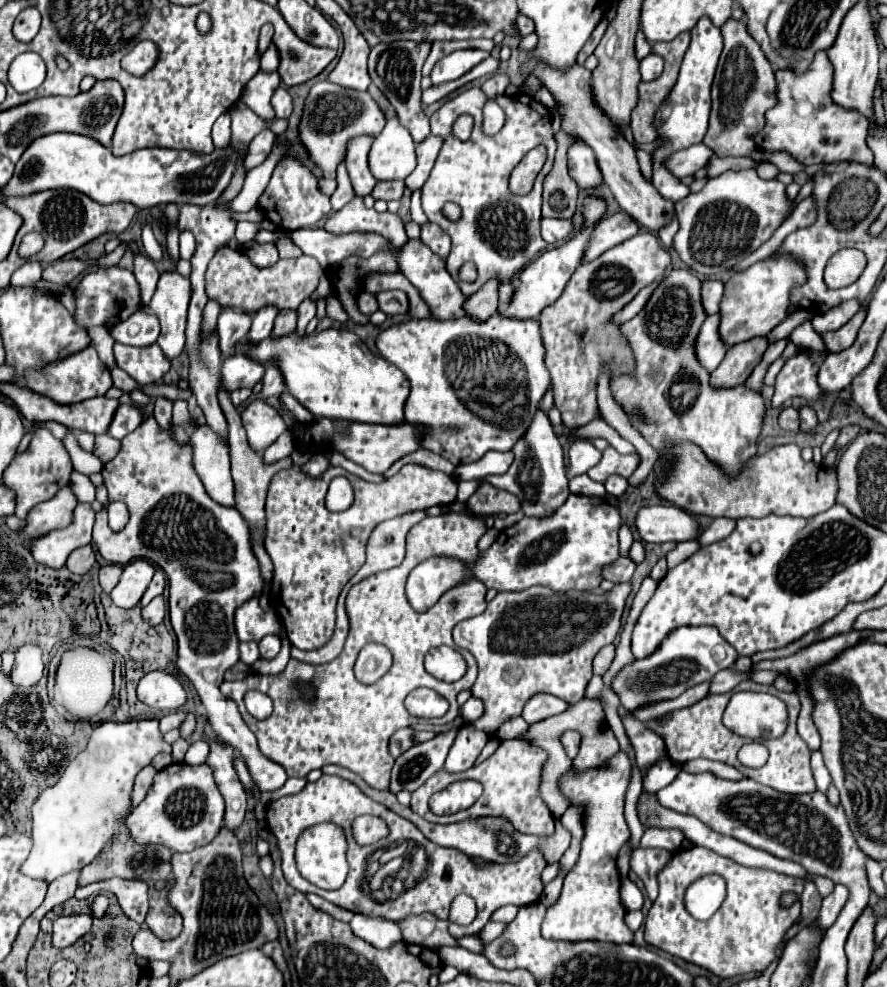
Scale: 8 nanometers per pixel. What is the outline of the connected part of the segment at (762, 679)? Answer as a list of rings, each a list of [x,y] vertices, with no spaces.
[[[755,670],[751,676],[749,676],[749,680],[753,680],[753,682],[759,682],[759,684],[773,684],[773,680],[777,678],[779,674],[777,672],[767,672],[767,670]]]

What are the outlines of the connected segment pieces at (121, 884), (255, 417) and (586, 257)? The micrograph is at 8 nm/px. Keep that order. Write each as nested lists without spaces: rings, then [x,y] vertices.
[[[109,878],[83,888],[77,888],[75,898],[85,900],[103,892],[113,892],[123,908],[124,914],[137,923],[145,921],[148,912],[148,885],[141,880]]]
[[[253,400],[243,412],[243,428],[247,430],[249,446],[257,452],[263,452],[271,442],[275,442],[285,430],[287,424],[283,422],[281,414],[269,406],[265,400]]]
[[[617,212],[617,214],[609,216],[607,220],[601,220],[595,226],[595,230],[591,232],[591,238],[587,242],[587,250],[583,254],[583,262],[595,260],[597,256],[607,252],[615,244],[621,244],[621,242],[633,238],[637,232],[639,232],[637,222],[625,212]]]

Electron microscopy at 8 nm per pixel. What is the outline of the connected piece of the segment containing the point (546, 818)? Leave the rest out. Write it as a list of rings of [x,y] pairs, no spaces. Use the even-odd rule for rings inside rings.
[[[503,740],[501,746],[495,750],[493,756],[489,756],[485,762],[481,762],[479,766],[469,768],[467,772],[459,772],[459,774],[447,774],[445,770],[439,770],[437,774],[433,774],[427,784],[425,784],[425,800],[423,806],[411,806],[419,816],[423,816],[425,820],[431,822],[441,822],[441,824],[451,824],[451,822],[461,822],[467,818],[485,818],[485,816],[493,816],[493,818],[504,817],[513,824],[515,830],[523,834],[551,834],[553,830],[553,814],[549,812],[549,806],[543,802],[541,794],[539,794],[539,784],[541,784],[541,772],[543,766],[547,762],[547,752],[543,752],[541,748],[523,742],[523,740]],[[459,780],[477,780],[483,784],[483,794],[481,798],[469,807],[467,810],[461,810],[457,814],[447,814],[447,816],[435,816],[429,806],[427,800],[447,788],[453,782]]]

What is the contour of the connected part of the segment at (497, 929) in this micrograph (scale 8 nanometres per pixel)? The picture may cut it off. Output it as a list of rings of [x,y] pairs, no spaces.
[[[487,922],[487,926],[483,926],[483,930],[477,934],[481,942],[491,942],[495,940],[501,932],[503,932],[503,926],[507,924],[501,924],[501,922]]]

